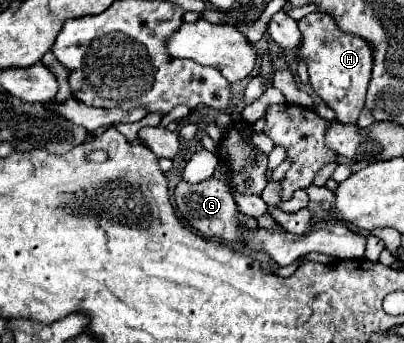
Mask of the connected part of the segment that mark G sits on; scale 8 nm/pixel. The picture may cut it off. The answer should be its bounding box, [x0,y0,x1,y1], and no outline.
[174,179,242,241]

